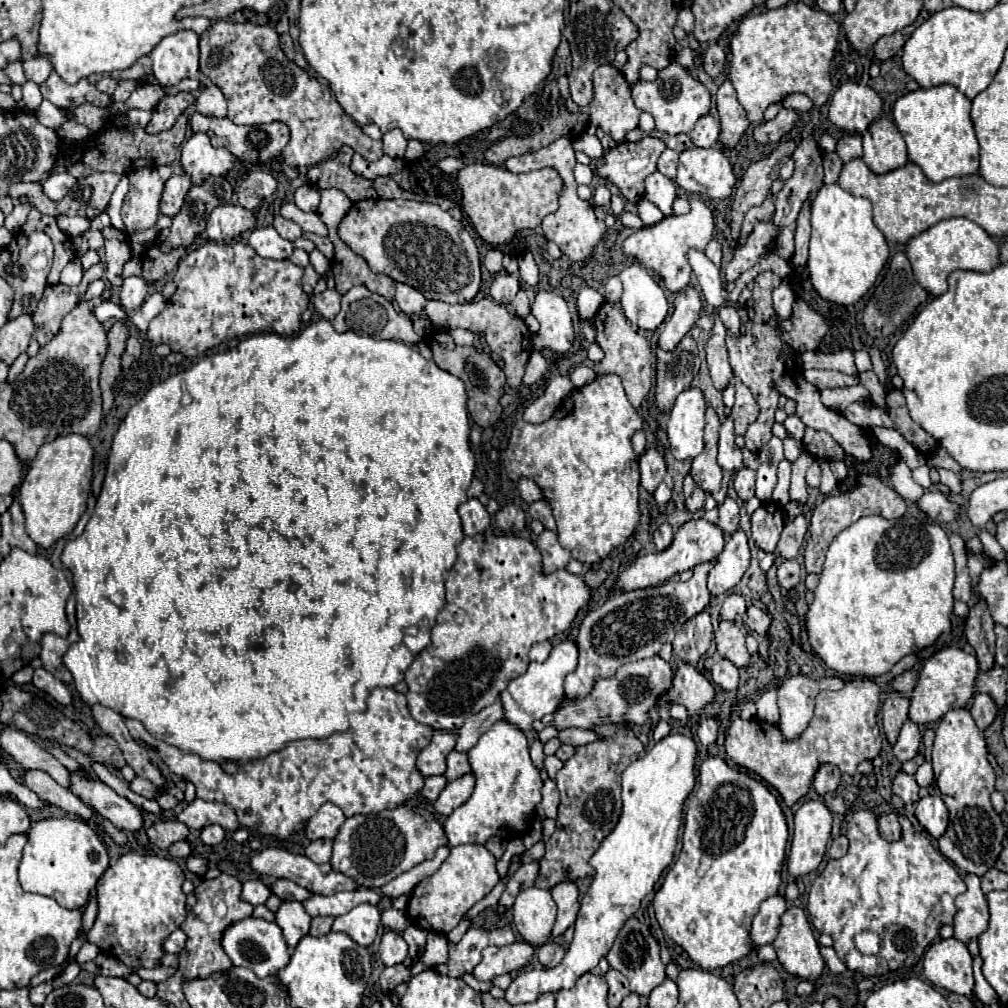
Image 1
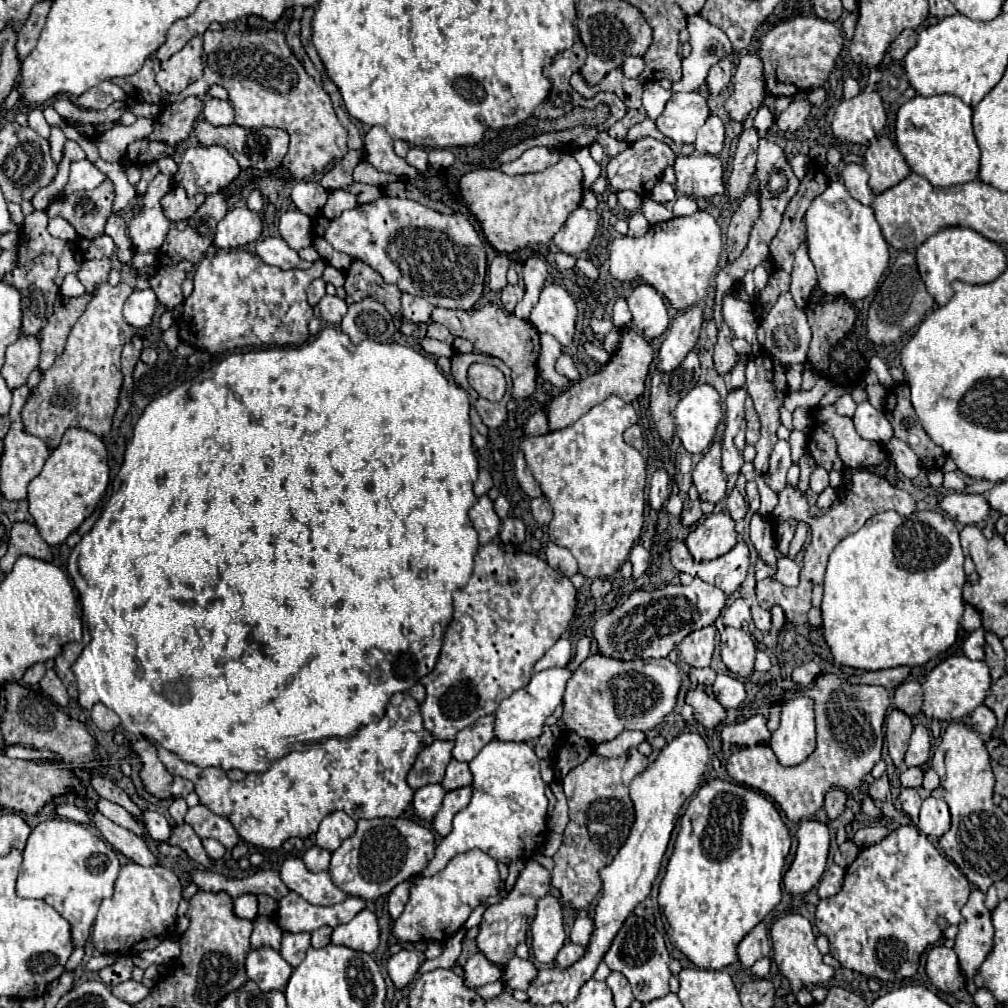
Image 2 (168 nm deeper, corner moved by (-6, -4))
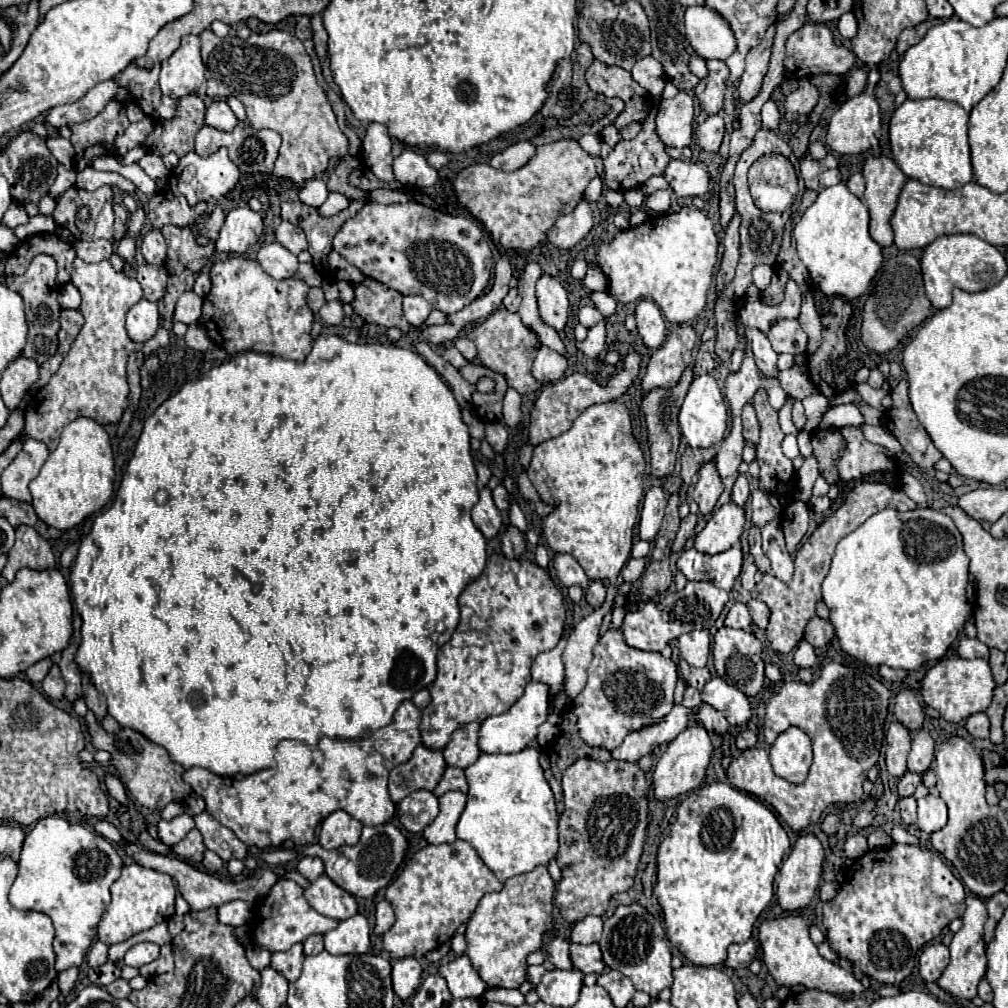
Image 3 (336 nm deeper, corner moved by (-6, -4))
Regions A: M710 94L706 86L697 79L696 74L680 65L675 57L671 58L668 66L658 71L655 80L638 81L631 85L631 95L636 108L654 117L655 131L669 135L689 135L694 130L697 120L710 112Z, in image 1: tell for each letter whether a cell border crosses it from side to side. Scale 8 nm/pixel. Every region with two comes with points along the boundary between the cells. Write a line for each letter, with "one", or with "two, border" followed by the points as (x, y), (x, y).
A: one

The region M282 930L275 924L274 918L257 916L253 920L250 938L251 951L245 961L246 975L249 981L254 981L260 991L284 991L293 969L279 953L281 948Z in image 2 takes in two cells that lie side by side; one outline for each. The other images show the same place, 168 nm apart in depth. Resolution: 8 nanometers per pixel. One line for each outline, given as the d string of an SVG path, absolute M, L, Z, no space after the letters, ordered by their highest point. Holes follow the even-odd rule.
M259 915L254 917L250 938L251 949L260 950L262 947L270 947L279 951L282 936L283 932L275 924L274 918Z
M262 947L260 950L251 949L245 961L245 970L249 981L254 981L260 991L284 991L293 971L279 951L272 950L270 947Z

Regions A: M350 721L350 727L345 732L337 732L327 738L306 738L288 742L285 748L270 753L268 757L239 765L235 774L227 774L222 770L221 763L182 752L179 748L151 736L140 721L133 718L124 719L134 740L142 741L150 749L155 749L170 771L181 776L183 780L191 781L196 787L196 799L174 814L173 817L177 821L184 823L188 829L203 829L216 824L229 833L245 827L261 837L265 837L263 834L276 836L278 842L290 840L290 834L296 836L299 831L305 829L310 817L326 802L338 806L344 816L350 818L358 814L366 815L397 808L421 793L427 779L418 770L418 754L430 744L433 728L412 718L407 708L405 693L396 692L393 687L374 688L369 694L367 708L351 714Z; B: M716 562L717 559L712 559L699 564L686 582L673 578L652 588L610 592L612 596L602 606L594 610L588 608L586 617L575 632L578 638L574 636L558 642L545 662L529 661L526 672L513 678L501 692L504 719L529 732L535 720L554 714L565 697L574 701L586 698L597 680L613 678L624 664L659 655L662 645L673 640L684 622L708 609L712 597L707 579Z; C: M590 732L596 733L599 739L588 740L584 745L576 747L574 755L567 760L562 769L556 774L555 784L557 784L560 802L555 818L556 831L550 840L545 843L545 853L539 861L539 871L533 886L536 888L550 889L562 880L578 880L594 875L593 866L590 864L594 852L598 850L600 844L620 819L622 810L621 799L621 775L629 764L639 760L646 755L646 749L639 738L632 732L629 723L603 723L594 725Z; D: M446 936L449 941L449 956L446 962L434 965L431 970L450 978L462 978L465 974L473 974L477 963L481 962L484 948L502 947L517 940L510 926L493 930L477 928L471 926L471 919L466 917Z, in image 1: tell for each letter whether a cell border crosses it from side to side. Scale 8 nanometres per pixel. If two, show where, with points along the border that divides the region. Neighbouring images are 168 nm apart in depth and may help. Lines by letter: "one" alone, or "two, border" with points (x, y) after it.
A: two, border (196, 797), (210, 801), (225, 802), (233, 810), (241, 826)
B: two, border (574, 638), (573, 640), (578, 650), (577, 665), (564, 679), (563, 690), (565, 696)
C: one
D: two, border (470, 925), (458, 941), (449, 942)

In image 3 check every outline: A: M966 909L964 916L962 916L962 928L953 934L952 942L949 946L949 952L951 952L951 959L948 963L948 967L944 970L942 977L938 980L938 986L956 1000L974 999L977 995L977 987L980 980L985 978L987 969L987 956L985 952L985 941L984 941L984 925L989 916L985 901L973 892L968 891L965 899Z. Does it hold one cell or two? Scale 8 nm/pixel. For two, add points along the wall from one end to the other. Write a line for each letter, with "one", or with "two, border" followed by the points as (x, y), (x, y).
A: one

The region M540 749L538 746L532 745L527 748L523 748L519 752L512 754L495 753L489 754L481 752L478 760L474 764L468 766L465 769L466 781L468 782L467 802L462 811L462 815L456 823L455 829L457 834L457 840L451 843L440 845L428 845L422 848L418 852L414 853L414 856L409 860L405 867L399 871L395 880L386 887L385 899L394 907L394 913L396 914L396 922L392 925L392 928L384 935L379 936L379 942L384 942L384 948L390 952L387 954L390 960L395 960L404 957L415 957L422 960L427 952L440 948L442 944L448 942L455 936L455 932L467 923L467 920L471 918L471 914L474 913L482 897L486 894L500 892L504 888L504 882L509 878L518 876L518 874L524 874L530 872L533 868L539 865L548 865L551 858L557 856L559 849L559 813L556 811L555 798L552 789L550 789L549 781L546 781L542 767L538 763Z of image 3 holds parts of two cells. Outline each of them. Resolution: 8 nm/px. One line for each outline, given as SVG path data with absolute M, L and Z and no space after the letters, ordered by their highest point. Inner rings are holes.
M536 745L523 748L523 750L512 754L489 754L486 752L481 752L478 760L465 769L465 776L469 789L467 792L466 806L464 807L464 811L462 811L462 815L458 819L458 822L455 826L457 839L468 842L470 846L473 846L474 850L478 852L480 858L484 860L484 864L486 864L486 866L488 866L492 872L494 872L495 876L498 877L498 880L500 880L502 883L506 882L506 880L509 878L518 876L518 874L530 872L530 870L533 870L533 868L536 868L536 866L548 865L551 858L557 856L559 849L559 813L556 811L556 805L554 801L555 798L553 791L550 789L551 787L548 784L549 781L546 781L542 767L538 763L539 753L540 749L538 749L538 746Z
M457 839L451 843L428 845L416 851L413 858L399 871L395 880L386 887L385 899L394 907L396 922L388 932L379 936L379 942L384 942L384 948L390 952L390 955L387 954L390 960L408 956L422 960L427 952L440 948L455 936L458 928L471 918L484 895L500 892L503 888L504 884L484 864L484 860L468 842Z

